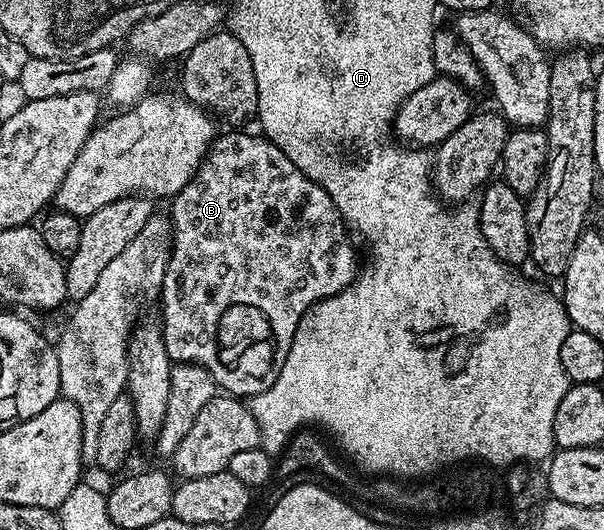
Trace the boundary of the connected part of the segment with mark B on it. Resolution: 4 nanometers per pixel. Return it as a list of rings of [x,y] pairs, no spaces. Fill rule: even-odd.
[[[227,130],[224,134],[216,135],[215,141],[211,143],[211,149],[207,152],[207,156],[201,162],[201,166],[195,171],[195,177],[190,180],[187,185],[182,188],[176,196],[170,197],[169,215],[171,218],[171,257],[169,258],[169,266],[167,267],[167,273],[163,279],[163,286],[161,289],[161,297],[163,296],[163,320],[161,319],[161,327],[163,330],[163,337],[165,338],[165,350],[169,350],[169,358],[175,364],[199,364],[205,370],[209,370],[209,374],[215,379],[216,385],[224,393],[230,394],[236,398],[250,398],[261,394],[265,390],[269,390],[269,386],[273,386],[273,382],[277,378],[277,374],[281,374],[281,366],[285,366],[285,358],[289,354],[289,350],[293,346],[293,338],[295,337],[295,331],[297,326],[301,322],[301,318],[310,310],[313,305],[319,300],[329,298],[333,294],[337,294],[341,290],[345,290],[353,283],[355,277],[358,276],[361,267],[361,256],[355,253],[356,241],[353,239],[352,233],[349,231],[347,223],[341,218],[341,214],[337,210],[337,206],[333,202],[333,198],[329,198],[329,194],[325,194],[325,190],[315,180],[309,179],[298,166],[282,152],[281,149],[273,143],[272,140],[267,139],[262,134],[256,134],[254,136],[251,132],[239,132],[243,130]]]

